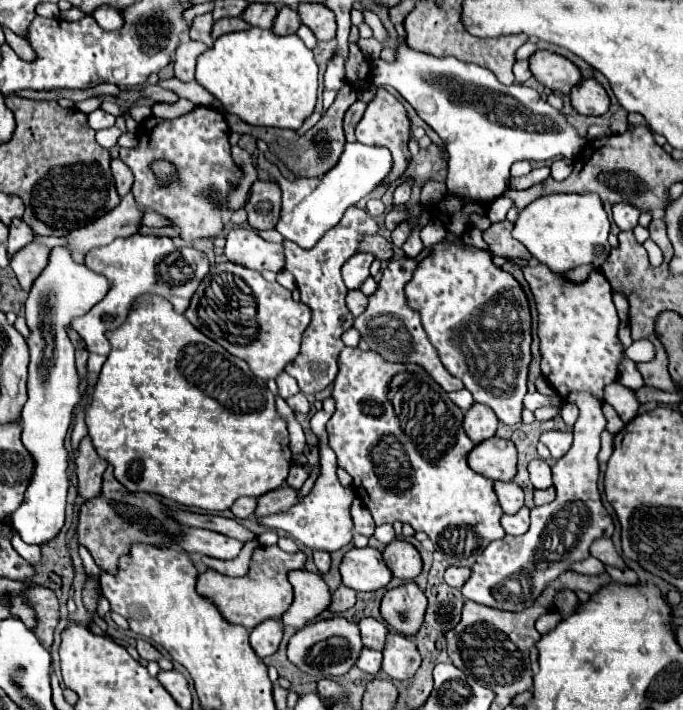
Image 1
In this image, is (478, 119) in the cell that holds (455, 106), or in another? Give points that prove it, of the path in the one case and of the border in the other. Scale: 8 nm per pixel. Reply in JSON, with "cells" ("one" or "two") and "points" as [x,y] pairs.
{"cells":"one","points":[[464,114]]}

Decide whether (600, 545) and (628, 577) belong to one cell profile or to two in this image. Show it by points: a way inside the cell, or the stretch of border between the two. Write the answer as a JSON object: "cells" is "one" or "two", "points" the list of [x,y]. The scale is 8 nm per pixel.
{"cells":"two","points":[[606,566],[612,566],[613,568],[618,569],[628,569]]}

